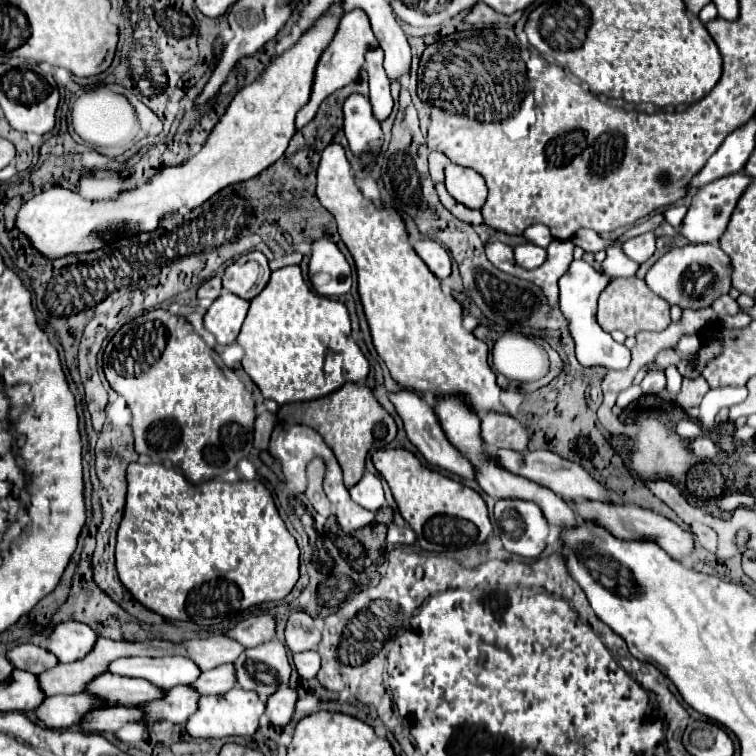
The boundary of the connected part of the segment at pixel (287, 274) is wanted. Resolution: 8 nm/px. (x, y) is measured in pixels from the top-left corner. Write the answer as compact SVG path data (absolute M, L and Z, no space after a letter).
M298 265L274 271L264 291L254 301L250 301L250 311L238 335L238 345L244 349L242 357L244 371L260 387L264 399L272 399L278 405L320 399L340 389L348 381L358 385L366 383L370 371L368 359L350 337L350 317L346 305L336 299L328 299L314 293L302 279L302 271Z

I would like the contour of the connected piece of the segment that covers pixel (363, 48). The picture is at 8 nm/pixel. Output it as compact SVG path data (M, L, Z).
M354 9L350 13L344 13L340 17L340 23L336 27L336 35L332 37L332 43L328 43L328 47L324 49L324 55L320 55L320 63L316 65L316 79L312 83L312 99L308 99L308 103L296 113L296 129L302 129L308 121L312 121L314 113L318 111L318 105L332 95L334 91L338 91L340 87L348 85L350 81L358 79L358 73L364 65L364 53L378 47L376 37L370 29L368 23L368 15L360 9Z

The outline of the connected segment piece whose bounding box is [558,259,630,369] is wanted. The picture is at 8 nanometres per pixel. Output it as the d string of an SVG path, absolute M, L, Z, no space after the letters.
M572 261L564 277L558 281L560 285L560 309L570 323L570 333L576 341L576 357L582 365L602 365L606 369L626 369L630 365L630 349L626 345L616 343L606 331L596 323L596 301L602 289L606 287L606 279L600 279L600 273L594 271L586 261Z

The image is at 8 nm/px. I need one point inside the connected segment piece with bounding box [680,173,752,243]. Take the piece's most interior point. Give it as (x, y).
(708, 216)

